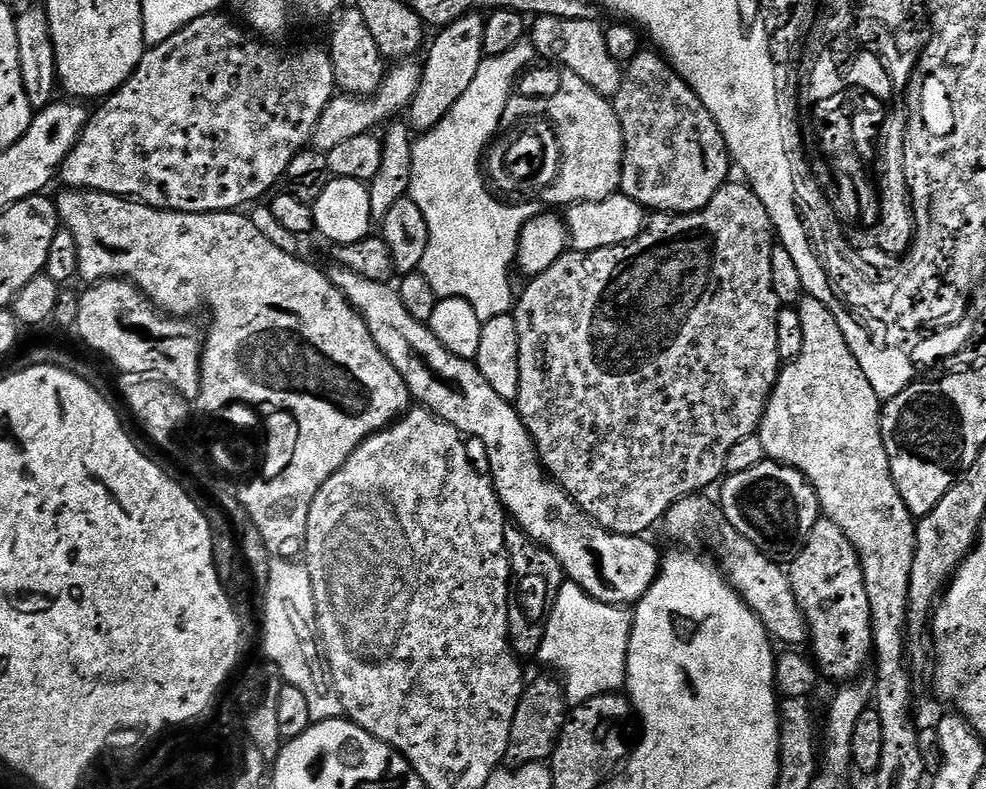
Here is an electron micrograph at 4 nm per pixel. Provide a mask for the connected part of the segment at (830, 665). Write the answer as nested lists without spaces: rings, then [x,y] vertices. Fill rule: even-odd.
[[[821,518],[791,564],[787,569],[790,586],[808,623],[808,640],[812,644],[810,656],[819,675],[840,680],[836,682],[855,681],[864,663],[867,660],[869,663],[873,655],[872,619],[862,566],[854,546],[850,546],[850,538],[846,538],[834,522]]]

